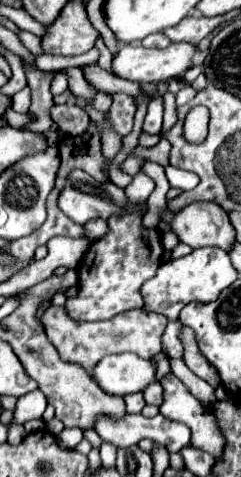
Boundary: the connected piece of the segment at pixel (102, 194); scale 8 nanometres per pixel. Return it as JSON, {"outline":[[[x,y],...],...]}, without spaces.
{"outline":[[[76,169],[76,171],[72,171],[70,173],[70,177],[68,177],[68,181],[66,181],[66,187],[64,187],[64,191],[60,193],[60,197],[58,197],[58,207],[74,221],[74,223],[80,223],[80,225],[84,225],[84,223],[88,223],[88,221],[92,221],[92,219],[108,219],[110,215],[120,215],[120,213],[124,213],[124,211],[128,211],[128,209],[132,209],[130,205],[128,205],[128,201],[126,201],[126,193],[124,193],[124,189],[118,189],[116,185],[102,185],[102,183],[98,183],[94,177],[90,177],[88,173],[84,173],[84,171],[80,171],[80,169]]]}

